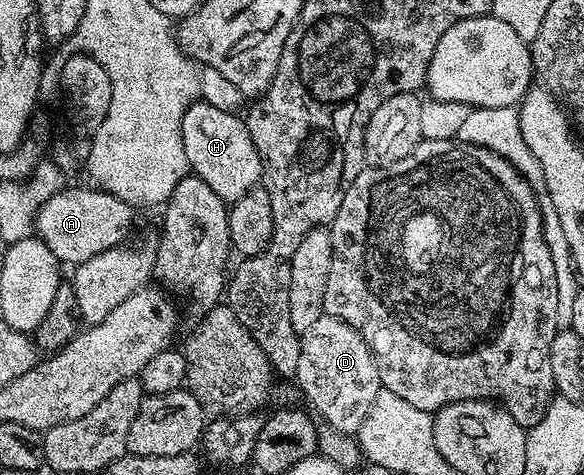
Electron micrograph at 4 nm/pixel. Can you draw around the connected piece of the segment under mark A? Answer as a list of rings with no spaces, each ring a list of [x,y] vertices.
[[[96,186],[88,187],[62,187],[50,200],[43,202],[36,214],[36,235],[62,265],[76,266],[87,262],[87,258],[95,258],[95,254],[103,250],[124,245],[125,235],[133,224],[135,212],[130,204]]]

